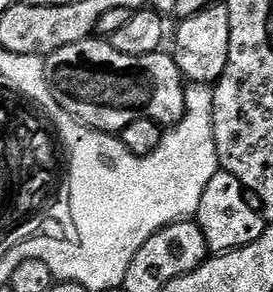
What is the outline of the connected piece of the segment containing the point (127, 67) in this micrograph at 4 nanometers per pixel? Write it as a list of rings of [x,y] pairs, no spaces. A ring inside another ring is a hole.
[[[106,39],[72,43],[72,47],[60,47],[46,58],[46,78],[56,103],[64,111],[102,133],[121,134],[140,119],[173,127],[186,110],[187,86],[173,56],[166,51],[137,57],[120,55]]]

